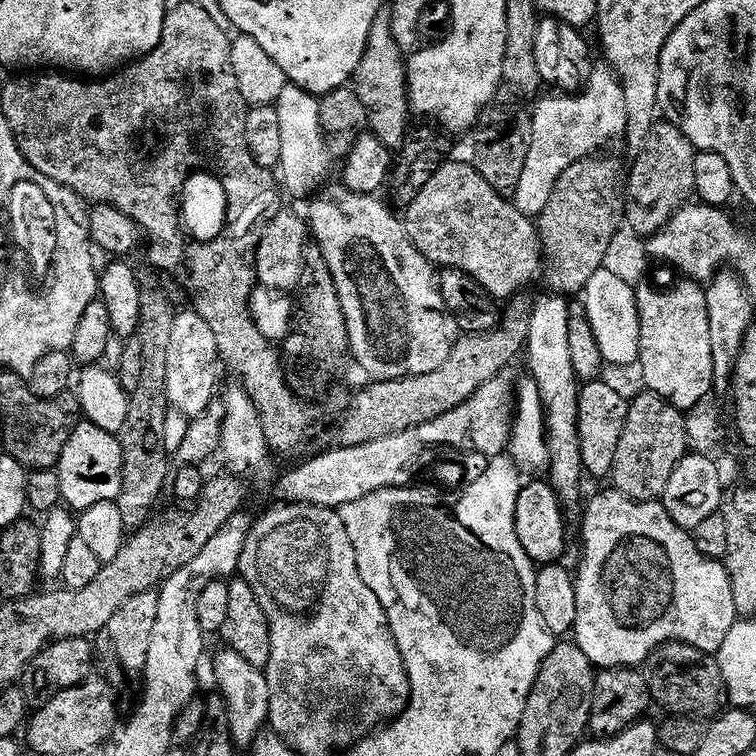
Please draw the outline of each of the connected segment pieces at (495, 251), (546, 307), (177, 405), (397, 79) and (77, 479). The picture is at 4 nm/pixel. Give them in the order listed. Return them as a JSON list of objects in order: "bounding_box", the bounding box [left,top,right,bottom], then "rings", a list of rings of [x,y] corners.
[{"bounding_box":[406,162,546,302],"rings":[[[445,162],[433,174],[421,193],[407,205],[406,227],[414,246],[433,266],[447,270],[457,268],[470,274],[498,302],[508,302],[519,297],[527,284],[541,279],[546,268],[544,244],[540,240],[540,229],[533,217],[522,214],[507,195],[494,190],[482,174],[471,163],[452,164]]]},{"bounding_box":[526,294,585,506],"rings":[[[547,294],[530,312],[530,330],[526,357],[532,367],[531,377],[540,391],[544,407],[544,419],[552,451],[550,483],[565,505],[571,506],[580,500],[580,479],[585,479],[582,450],[578,438],[578,398],[581,381],[576,378],[574,358],[570,354],[570,304],[563,295]]]},{"bounding_box":[166,310,222,418],"rings":[[[195,310],[177,311],[174,318],[174,330],[170,334],[170,354],[166,366],[166,394],[169,405],[175,411],[191,418],[205,412],[217,399],[216,387],[220,384],[220,368],[222,369],[220,345],[218,334],[214,330],[210,330],[210,322],[206,322],[206,318],[202,318],[199,312]]]},{"bounding_box":[354,10,409,150],"rings":[[[385,10],[374,18],[368,46],[354,77],[354,87],[362,106],[368,111],[371,135],[378,137],[389,150],[400,150],[409,137],[408,60],[398,46],[392,29],[392,13]]]},{"bounding_box":[58,422,124,513],"rings":[[[87,422],[77,424],[74,434],[70,434],[70,442],[66,442],[66,450],[62,450],[58,465],[63,503],[69,509],[81,513],[90,506],[116,501],[122,494],[123,469],[124,459],[119,435]]]}]

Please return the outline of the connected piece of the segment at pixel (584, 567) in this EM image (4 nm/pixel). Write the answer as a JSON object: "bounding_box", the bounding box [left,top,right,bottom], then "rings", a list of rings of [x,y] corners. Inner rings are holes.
{"bounding_box":[574,490,738,670],"rings":[[[615,490],[598,493],[589,502],[588,509],[584,512],[584,549],[580,552],[580,569],[577,567],[574,572],[576,593],[578,594],[578,618],[574,629],[574,643],[582,650],[582,654],[586,654],[586,658],[590,658],[592,665],[600,670],[605,668],[639,669],[651,661],[657,650],[663,648],[665,644],[673,642],[688,644],[692,648],[697,648],[709,654],[719,653],[720,648],[726,642],[726,634],[730,634],[730,630],[736,625],[738,619],[734,606],[732,583],[728,577],[727,568],[721,563],[728,551],[728,527],[726,527],[726,518],[722,514],[706,518],[697,528],[689,531],[689,529],[679,528],[676,525],[674,518],[670,518],[670,514],[665,510],[663,503],[631,500],[629,496],[623,496]]]}

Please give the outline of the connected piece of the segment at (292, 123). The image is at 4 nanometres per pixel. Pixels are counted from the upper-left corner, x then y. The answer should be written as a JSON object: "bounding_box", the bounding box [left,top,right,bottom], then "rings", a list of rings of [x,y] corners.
{"bounding_box":[275,84,334,198],"rings":[[[287,84],[275,102],[282,129],[282,150],[279,171],[284,171],[283,191],[292,196],[311,198],[329,183],[334,158],[328,153],[320,117],[320,100],[302,90],[297,84]]]}

